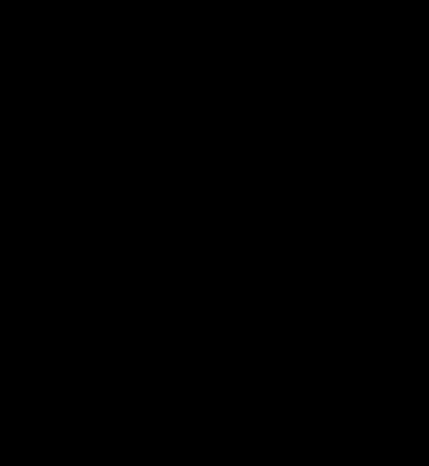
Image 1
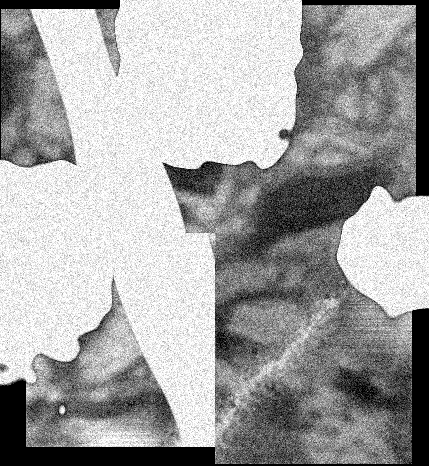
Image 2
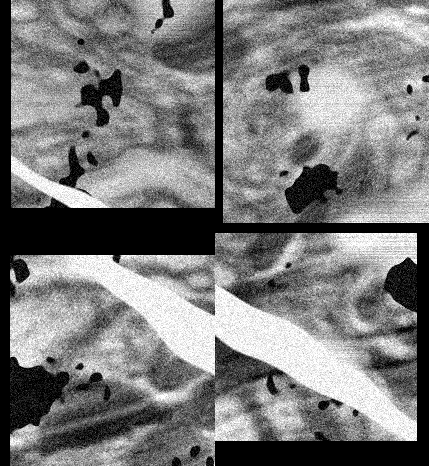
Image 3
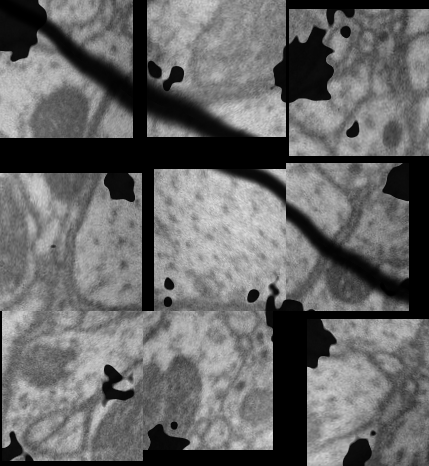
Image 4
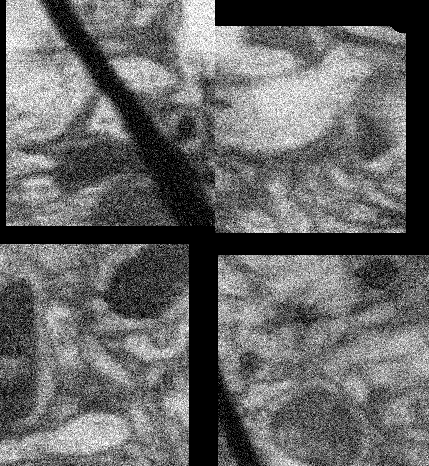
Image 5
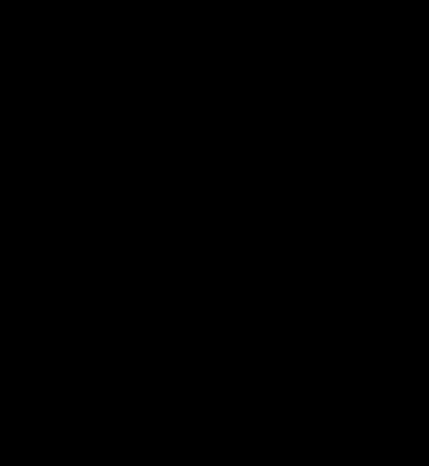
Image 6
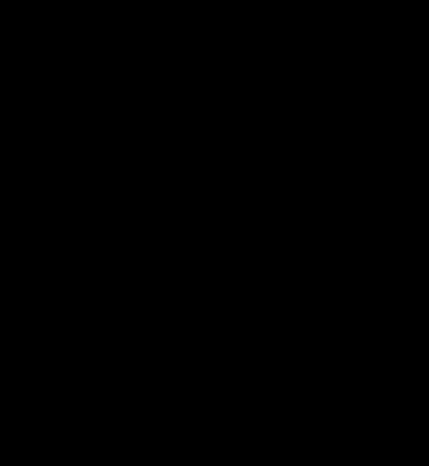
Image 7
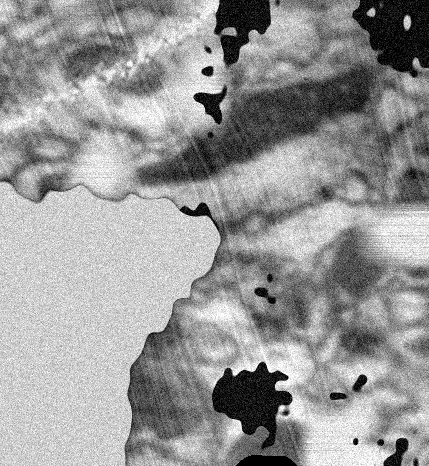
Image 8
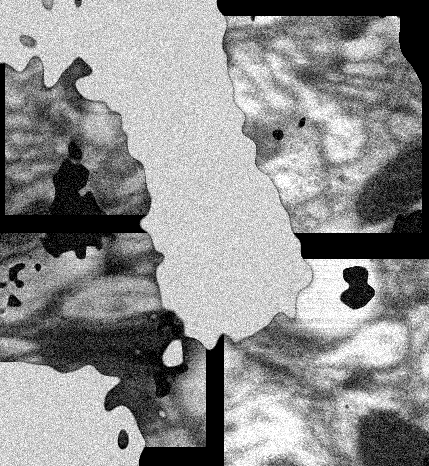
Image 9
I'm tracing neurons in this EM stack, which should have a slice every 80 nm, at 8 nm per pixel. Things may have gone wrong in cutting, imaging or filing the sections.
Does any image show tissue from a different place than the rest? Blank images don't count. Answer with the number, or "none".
4

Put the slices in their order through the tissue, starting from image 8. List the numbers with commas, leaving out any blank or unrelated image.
8, 2, 9, 5, 3

